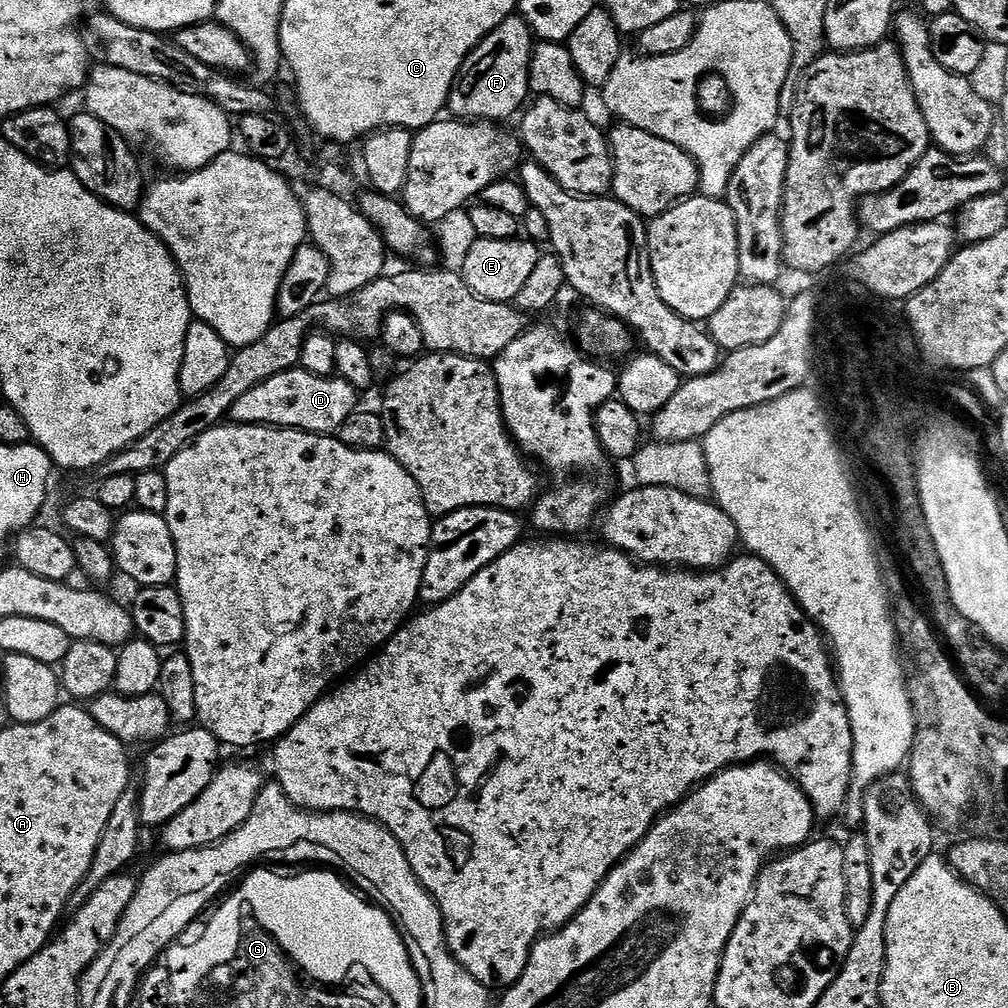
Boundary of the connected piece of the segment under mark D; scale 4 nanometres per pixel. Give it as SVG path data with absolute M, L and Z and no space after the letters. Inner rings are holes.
M297 366L254 386L254 390L246 390L246 394L234 402L230 420L233 424L267 424L274 428L297 428L299 432L312 432L316 436L331 436L339 433L342 422L357 411L356 396L358 389L339 376L310 374Z

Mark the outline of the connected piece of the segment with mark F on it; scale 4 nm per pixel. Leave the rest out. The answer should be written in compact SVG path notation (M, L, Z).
M519 14L507 16L464 59L464 65L461 66L460 74L453 82L452 92L448 96L447 111L462 120L489 122L505 122L516 111L519 113L530 96L528 79L533 47L534 33L524 17Z

